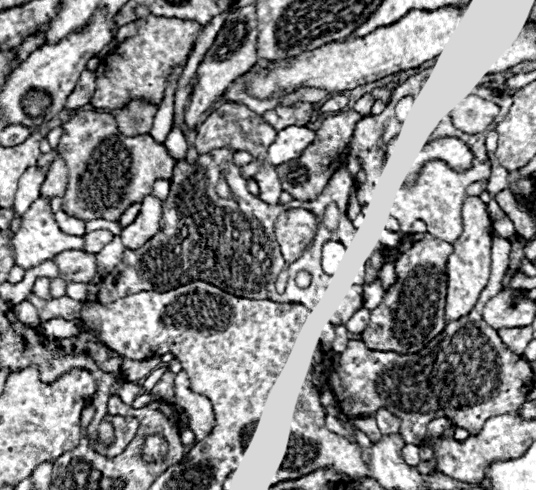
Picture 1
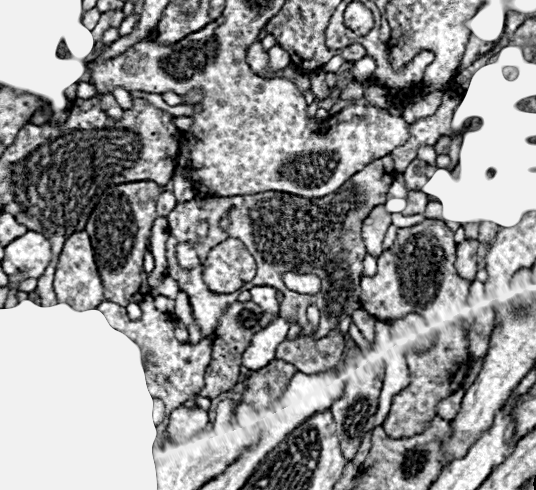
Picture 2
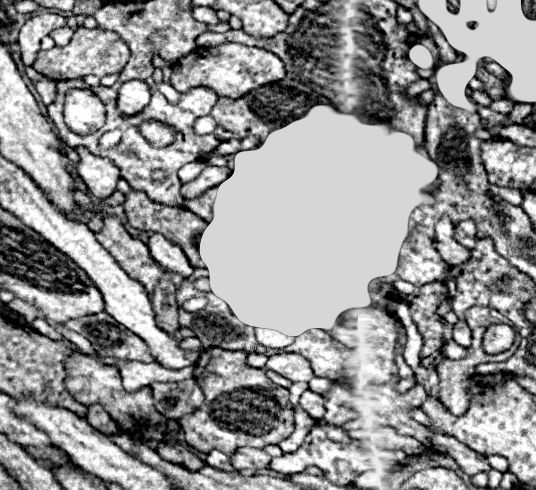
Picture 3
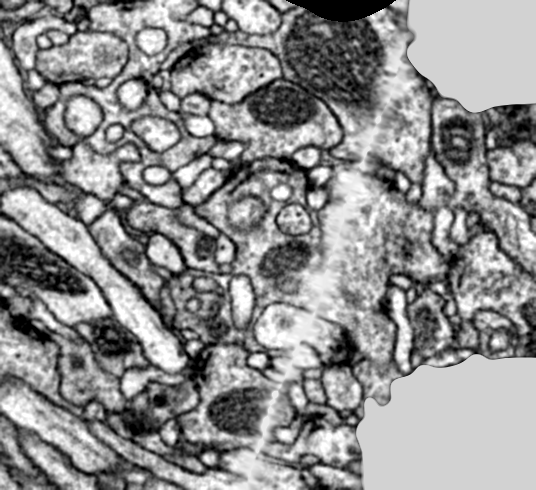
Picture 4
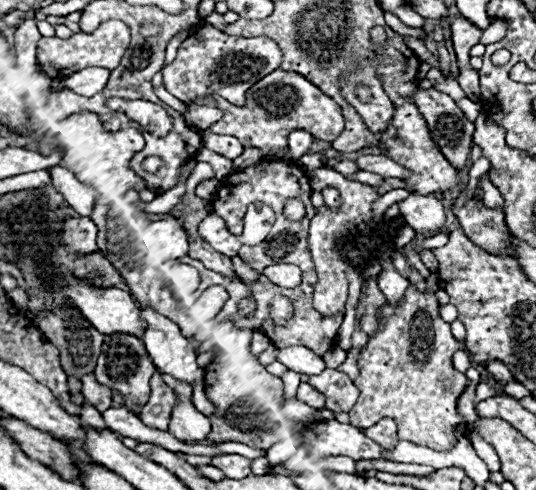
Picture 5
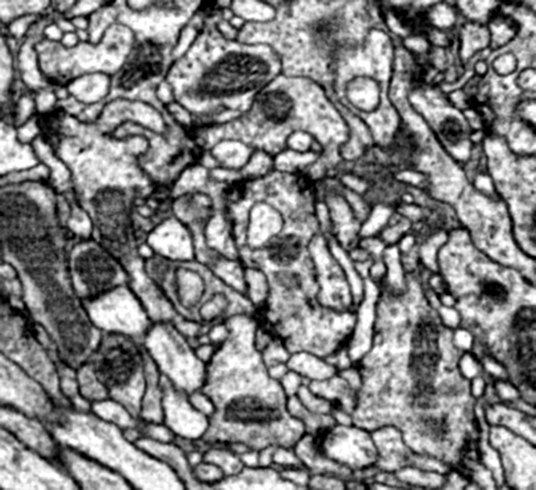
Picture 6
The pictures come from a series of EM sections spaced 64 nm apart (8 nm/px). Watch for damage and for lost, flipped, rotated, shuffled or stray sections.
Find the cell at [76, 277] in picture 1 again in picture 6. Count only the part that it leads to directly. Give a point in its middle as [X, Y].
[336, 390]

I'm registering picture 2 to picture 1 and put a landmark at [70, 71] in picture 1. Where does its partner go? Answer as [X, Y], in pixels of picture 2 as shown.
[496, 352]

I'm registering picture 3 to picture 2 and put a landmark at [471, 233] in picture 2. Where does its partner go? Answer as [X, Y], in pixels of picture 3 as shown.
[282, 461]

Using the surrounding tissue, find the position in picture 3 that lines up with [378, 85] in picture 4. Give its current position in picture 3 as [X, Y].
[377, 72]

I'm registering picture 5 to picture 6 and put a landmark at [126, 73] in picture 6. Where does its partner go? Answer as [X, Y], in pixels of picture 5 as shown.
[122, 68]

